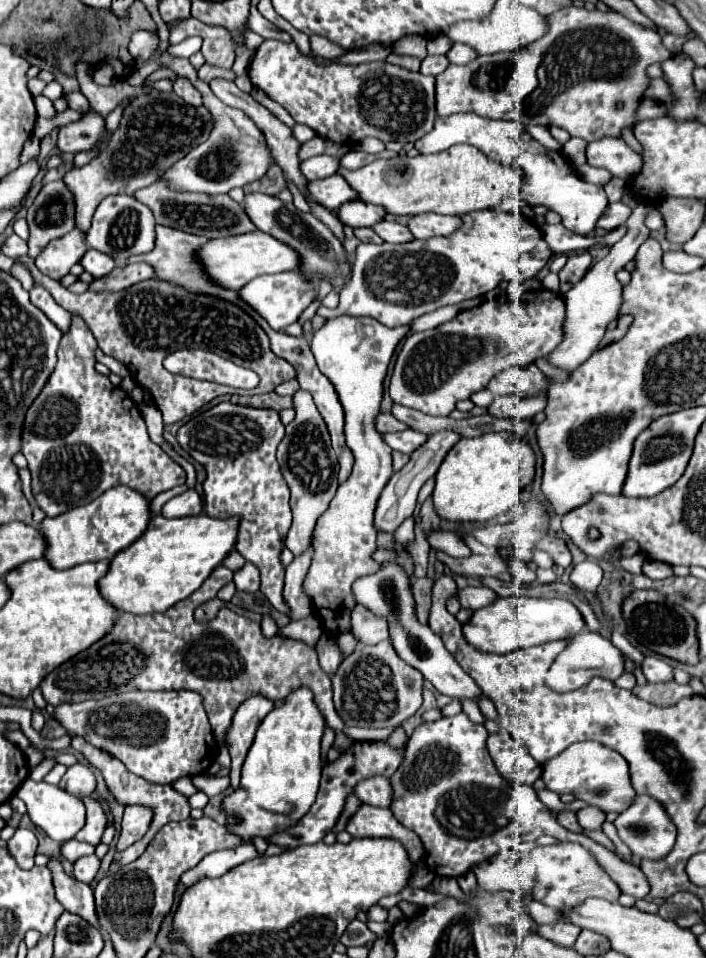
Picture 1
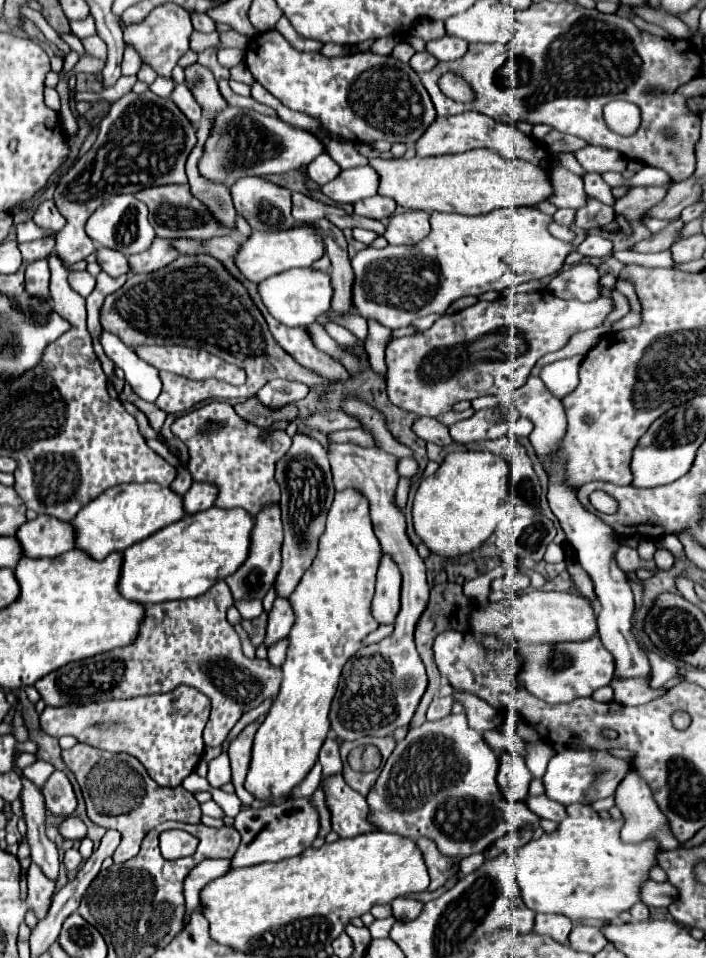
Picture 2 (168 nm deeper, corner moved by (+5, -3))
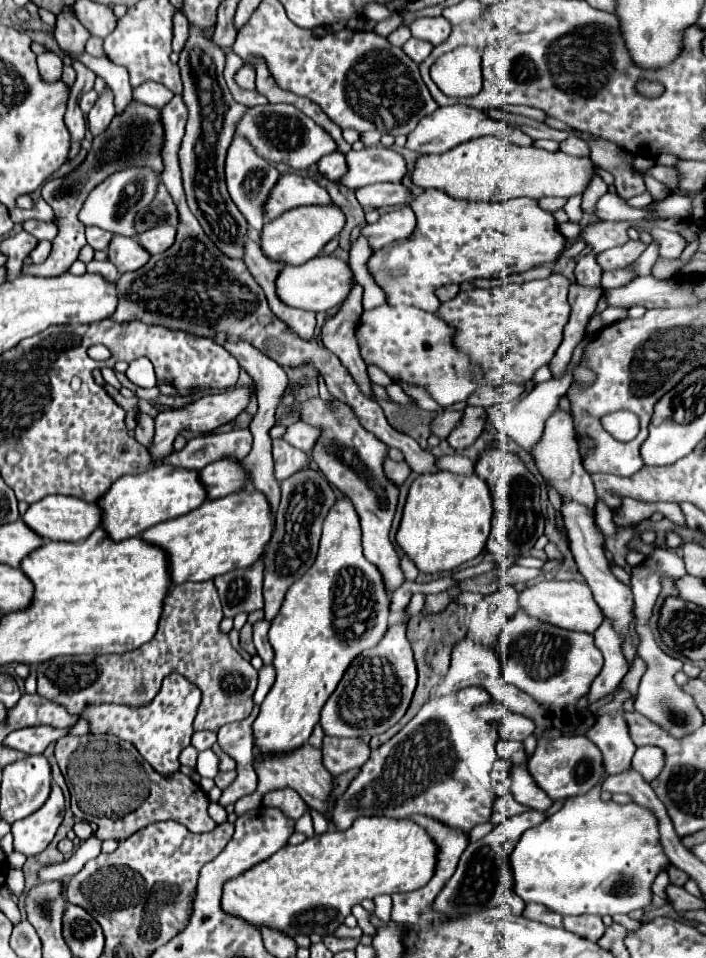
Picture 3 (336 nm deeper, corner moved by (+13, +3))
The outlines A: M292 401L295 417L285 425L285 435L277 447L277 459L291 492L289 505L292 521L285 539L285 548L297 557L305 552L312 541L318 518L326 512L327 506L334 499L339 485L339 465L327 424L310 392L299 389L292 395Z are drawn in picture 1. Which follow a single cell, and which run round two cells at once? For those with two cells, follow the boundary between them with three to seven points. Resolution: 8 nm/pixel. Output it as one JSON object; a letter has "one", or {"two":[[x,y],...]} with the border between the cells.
{"A":"one"}

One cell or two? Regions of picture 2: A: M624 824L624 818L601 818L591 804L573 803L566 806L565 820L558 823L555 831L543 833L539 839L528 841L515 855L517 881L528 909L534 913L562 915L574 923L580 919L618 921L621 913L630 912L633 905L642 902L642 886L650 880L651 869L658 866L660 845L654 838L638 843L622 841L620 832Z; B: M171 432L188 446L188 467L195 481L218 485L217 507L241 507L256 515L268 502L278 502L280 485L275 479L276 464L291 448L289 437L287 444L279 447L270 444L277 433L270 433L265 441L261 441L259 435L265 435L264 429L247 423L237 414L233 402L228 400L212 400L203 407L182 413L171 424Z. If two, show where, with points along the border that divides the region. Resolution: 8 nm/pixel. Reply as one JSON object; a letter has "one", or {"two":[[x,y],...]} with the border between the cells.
{"A":"one","B":"one"}

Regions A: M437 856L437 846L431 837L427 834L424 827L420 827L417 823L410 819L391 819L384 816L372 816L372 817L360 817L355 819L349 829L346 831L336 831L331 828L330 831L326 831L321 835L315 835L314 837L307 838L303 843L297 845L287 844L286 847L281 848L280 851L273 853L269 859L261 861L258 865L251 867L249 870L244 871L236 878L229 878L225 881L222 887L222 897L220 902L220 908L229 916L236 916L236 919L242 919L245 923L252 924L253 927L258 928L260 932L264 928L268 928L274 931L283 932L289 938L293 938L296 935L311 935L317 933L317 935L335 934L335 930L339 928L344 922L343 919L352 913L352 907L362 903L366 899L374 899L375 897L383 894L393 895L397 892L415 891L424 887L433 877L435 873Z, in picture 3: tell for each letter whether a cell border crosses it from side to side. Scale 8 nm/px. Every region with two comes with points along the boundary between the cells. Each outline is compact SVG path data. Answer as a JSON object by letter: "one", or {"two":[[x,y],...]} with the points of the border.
{"A":"one"}

